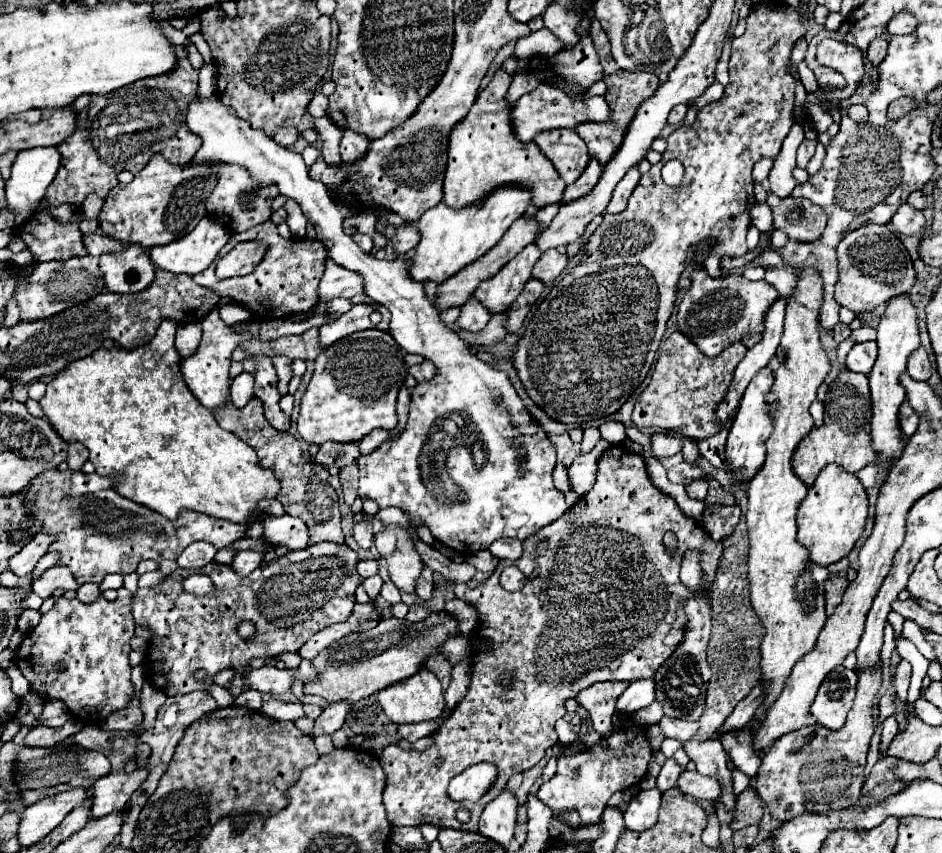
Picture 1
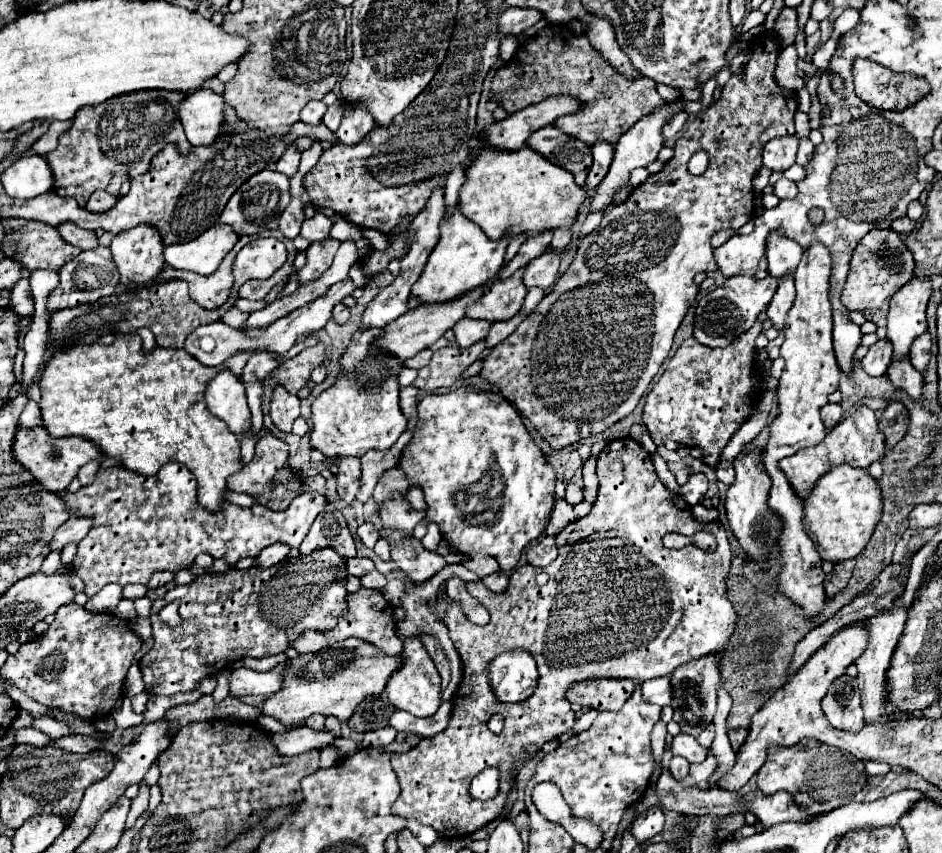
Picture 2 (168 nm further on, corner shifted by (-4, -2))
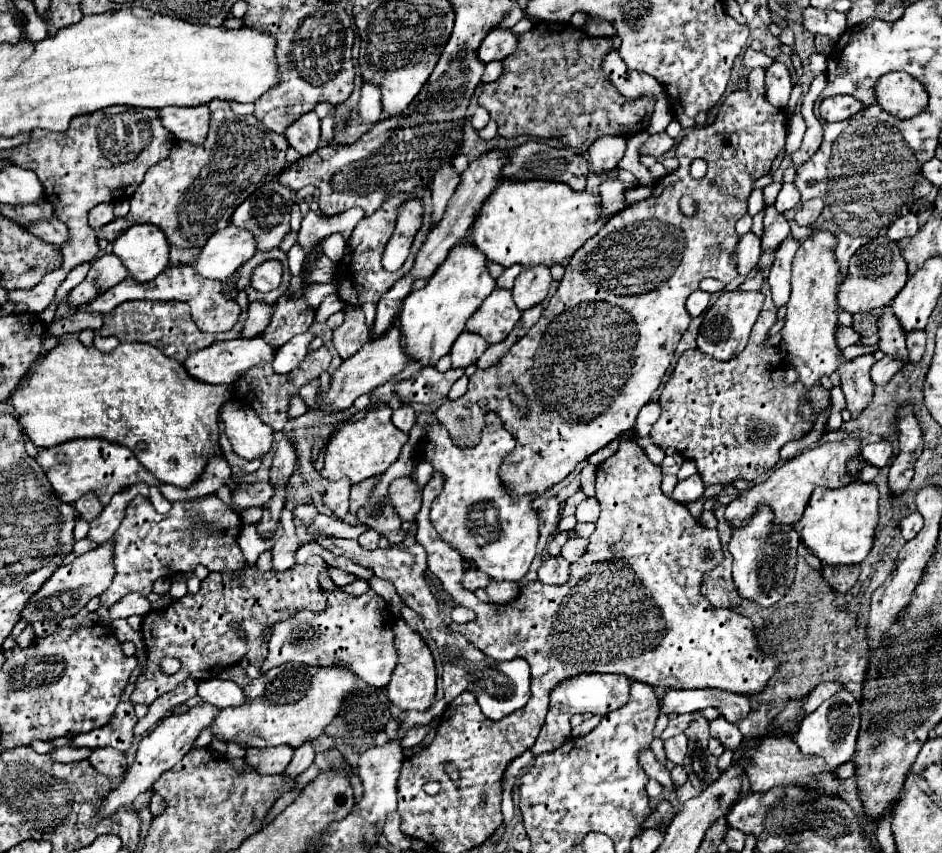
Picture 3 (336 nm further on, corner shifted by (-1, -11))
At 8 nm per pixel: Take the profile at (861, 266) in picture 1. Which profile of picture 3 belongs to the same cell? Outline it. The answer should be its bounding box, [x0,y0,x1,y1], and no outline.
[837,237,907,315]

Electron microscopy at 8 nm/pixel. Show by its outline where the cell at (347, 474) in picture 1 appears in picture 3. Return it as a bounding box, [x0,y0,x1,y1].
[325,477,351,519]

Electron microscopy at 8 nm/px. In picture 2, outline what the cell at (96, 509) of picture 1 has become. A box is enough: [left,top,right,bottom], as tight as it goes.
[62,462,328,596]

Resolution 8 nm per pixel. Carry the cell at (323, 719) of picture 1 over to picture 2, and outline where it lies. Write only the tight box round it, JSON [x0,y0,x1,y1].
[268,726,334,756]

